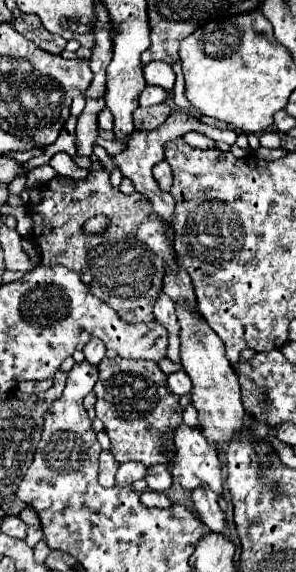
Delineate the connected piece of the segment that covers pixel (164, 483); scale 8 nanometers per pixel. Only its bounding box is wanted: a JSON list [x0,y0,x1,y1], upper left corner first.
[144,464,172,492]

